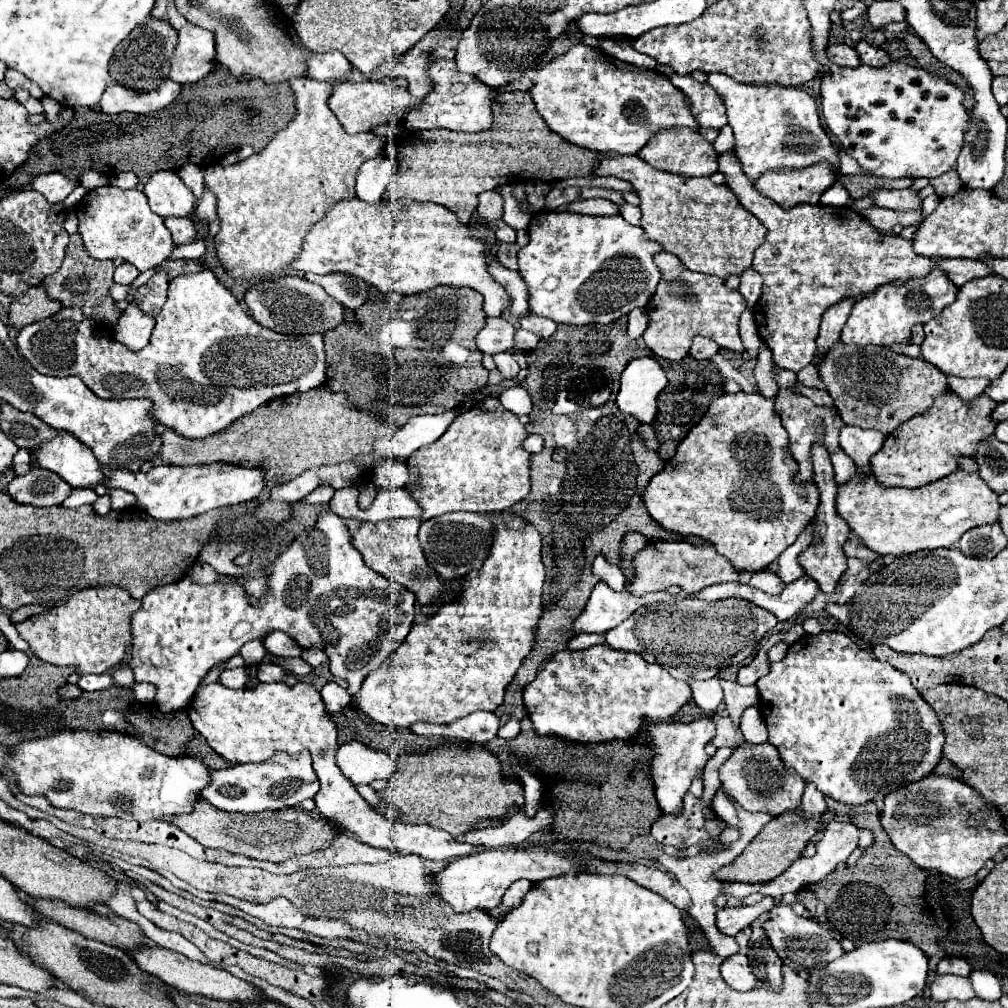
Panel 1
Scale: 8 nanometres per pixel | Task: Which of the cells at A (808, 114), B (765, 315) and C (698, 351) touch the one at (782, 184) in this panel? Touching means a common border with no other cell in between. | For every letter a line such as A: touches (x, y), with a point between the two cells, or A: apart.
A: touches (800, 169)
B: touches (780, 205)
C: apart

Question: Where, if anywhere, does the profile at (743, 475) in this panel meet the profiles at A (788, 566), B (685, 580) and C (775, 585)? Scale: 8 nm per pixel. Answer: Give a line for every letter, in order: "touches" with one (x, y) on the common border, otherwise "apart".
A: touches (792, 543)
B: touches (723, 555)
C: touches (762, 569)

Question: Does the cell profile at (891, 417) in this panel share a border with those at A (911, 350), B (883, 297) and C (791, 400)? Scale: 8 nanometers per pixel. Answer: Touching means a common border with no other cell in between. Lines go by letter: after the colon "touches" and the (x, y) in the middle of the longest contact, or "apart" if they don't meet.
A: touches (902, 354)
B: touches (864, 345)
C: touches (839, 414)

